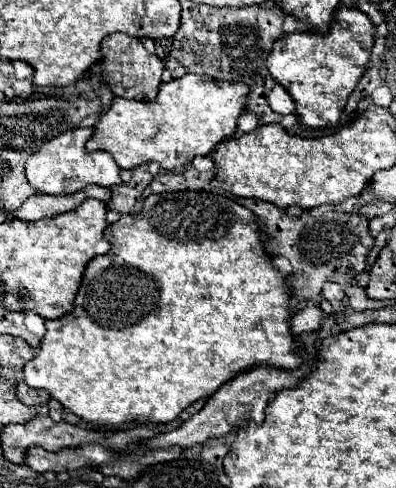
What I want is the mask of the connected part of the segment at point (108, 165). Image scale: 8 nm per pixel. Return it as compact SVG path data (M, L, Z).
M79 127L79 129L65 131L59 137L47 141L25 163L25 173L27 173L29 185L35 191L47 193L47 195L71 195L71 193L87 187L91 183L101 185L101 187L119 185L121 177L119 177L119 167L113 161L113 155L105 153L105 151L87 153L85 143L89 137L91 137L91 127L87 127L87 129Z

